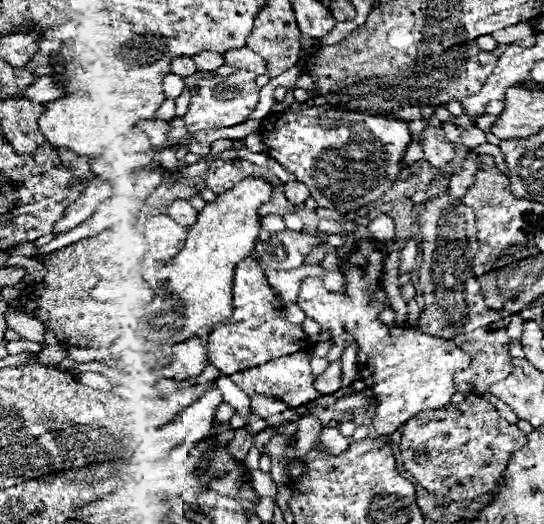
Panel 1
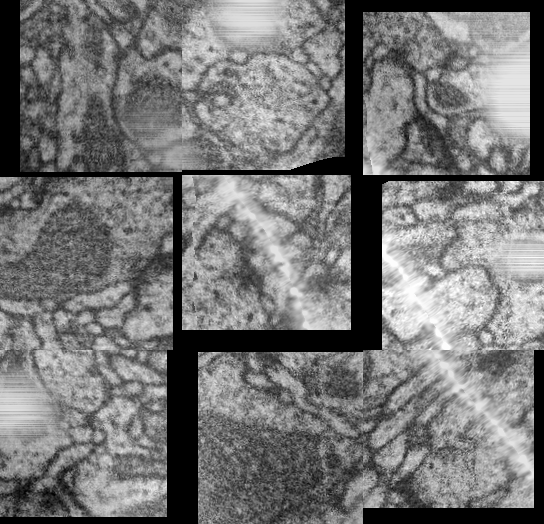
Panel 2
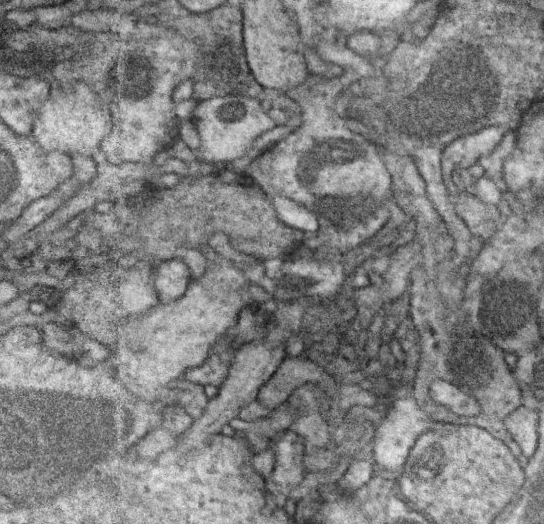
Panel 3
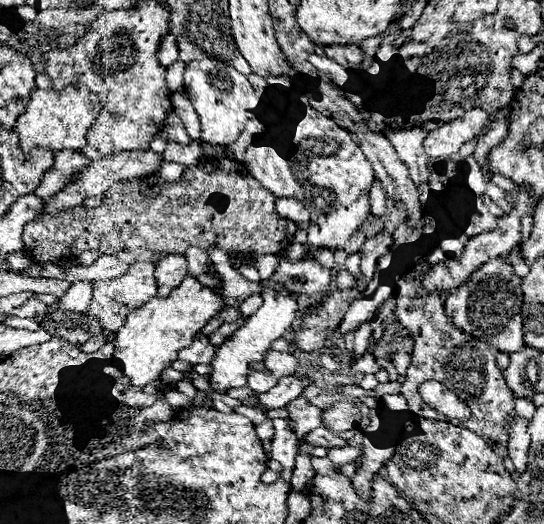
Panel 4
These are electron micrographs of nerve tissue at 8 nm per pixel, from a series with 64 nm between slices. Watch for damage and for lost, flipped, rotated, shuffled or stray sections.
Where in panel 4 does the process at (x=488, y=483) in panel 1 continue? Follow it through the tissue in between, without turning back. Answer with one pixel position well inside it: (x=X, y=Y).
(x=450, y=478)

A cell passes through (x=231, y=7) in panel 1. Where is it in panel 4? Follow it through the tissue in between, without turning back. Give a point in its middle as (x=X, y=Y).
(x=118, y=52)

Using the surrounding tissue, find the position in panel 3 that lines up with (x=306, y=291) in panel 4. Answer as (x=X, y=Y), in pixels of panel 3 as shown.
(x=319, y=291)

